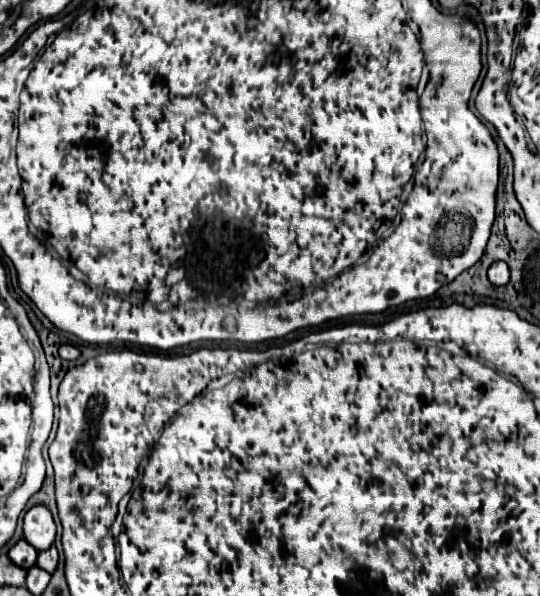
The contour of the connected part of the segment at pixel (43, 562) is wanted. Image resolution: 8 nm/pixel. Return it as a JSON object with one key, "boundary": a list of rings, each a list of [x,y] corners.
{"boundary":[[[52,545],[50,549],[40,551],[36,565],[38,565],[40,569],[48,571],[48,573],[54,573],[54,569],[56,569],[56,565],[58,565],[58,551],[56,551],[56,547]]]}

